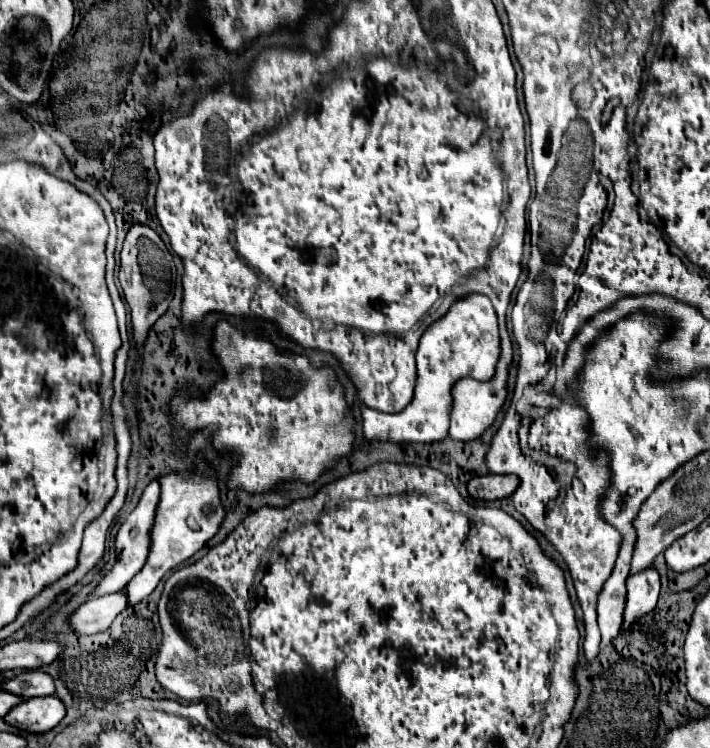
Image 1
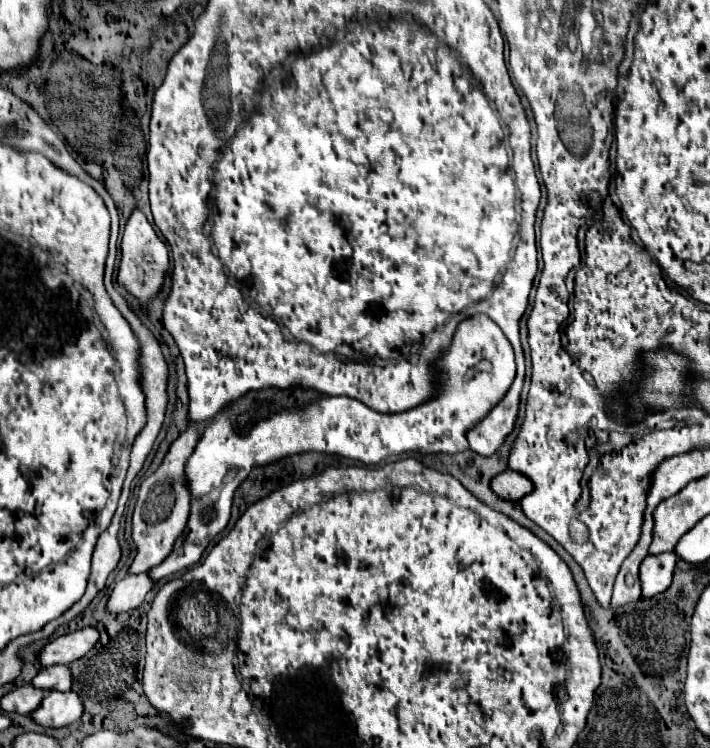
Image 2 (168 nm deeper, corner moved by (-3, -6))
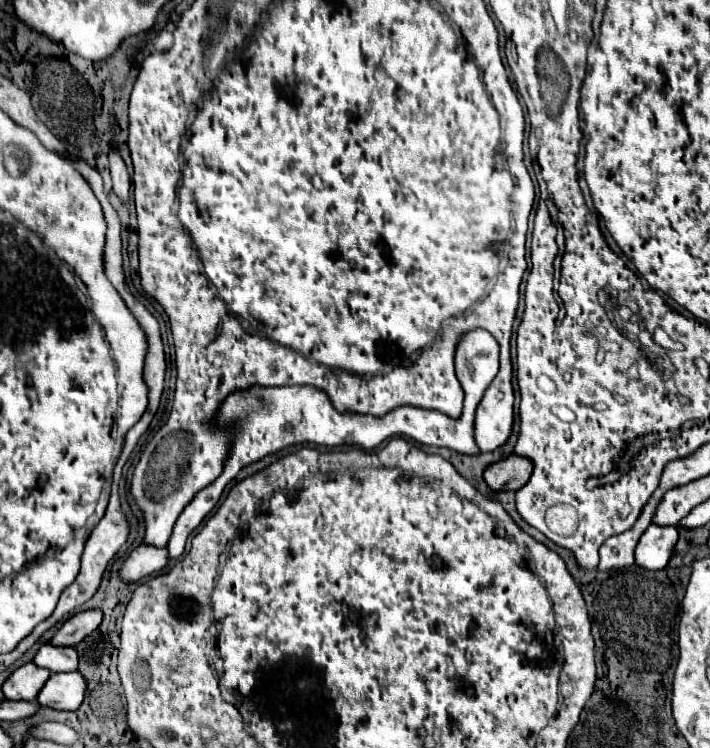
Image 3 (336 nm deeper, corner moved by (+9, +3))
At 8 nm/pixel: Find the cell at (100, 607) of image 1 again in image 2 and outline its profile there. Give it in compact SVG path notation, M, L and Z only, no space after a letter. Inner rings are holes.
M148 571L138 575L126 575L120 583L116 583L116 589L112 591L108 601L108 609L114 613L136 609L152 587L154 587L154 581Z

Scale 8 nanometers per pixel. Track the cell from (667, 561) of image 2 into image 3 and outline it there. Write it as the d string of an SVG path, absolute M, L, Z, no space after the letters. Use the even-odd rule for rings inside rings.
M648 526L648 530L642 534L636 552L634 552L634 560L640 568L644 570L662 570L666 568L674 544L678 540L678 530L674 526Z

